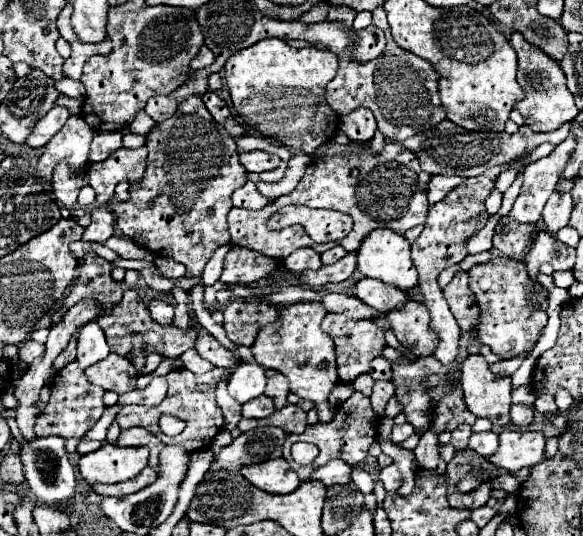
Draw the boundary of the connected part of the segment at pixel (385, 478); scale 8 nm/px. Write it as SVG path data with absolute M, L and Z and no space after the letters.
M391 464L381 470L380 482L384 484L384 488L386 488L388 492L400 488L400 484L402 484L402 474L400 474L400 470L398 470L395 464Z

